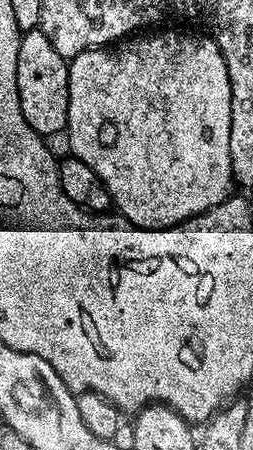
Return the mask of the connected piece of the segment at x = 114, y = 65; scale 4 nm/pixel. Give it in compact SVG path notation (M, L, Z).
M155 30L150 34L135 34L130 38L124 38L110 46L102 48L90 48L81 54L70 57L67 69L69 70L69 118L67 119L67 127L65 129L65 137L71 143L69 149L70 155L76 156L81 162L85 162L85 166L89 166L89 170L93 170L93 174L97 174L97 178L101 178L101 182L109 190L111 195L111 203L117 209L118 215L122 216L129 224L135 224L139 228L168 228L174 224L185 222L189 218L199 216L205 210L209 210L213 206L217 206L221 202L225 202L227 197L233 192L233 177L231 174L231 159L229 158L229 118L231 117L231 83L229 82L229 70L225 66L225 58L221 54L221 50L214 42L214 39L203 36L186 36L183 32L159 32L163 30Z

